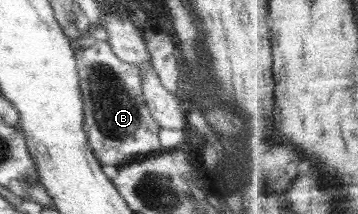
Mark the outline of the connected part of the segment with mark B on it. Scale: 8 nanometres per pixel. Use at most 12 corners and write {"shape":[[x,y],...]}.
{"shape":[[105,41],[74,50],[99,165],[162,151],[142,75]]}

